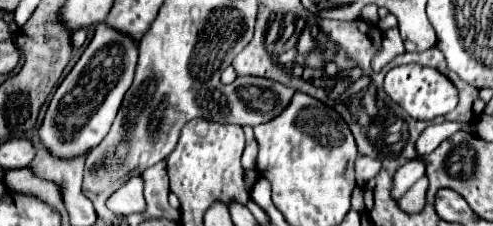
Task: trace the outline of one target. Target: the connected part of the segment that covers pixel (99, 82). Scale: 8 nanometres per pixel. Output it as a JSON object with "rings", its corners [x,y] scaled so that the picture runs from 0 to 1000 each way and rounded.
{"rings":[[[201,102],[185,190],[128,350],[128,367],[116,385],[95,473],[91,527],[79,562],[83,650],[120,704],[181,686],[217,597],[245,473],[249,420],[258,412],[258,385],[266,385],[278,235],[278,190],[266,190],[258,155],[241,155],[241,137],[225,137]]]}

